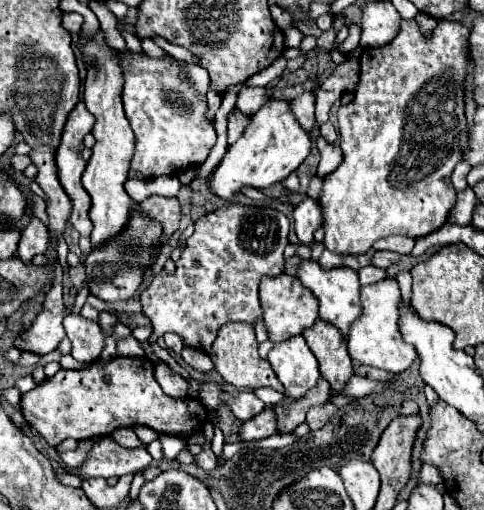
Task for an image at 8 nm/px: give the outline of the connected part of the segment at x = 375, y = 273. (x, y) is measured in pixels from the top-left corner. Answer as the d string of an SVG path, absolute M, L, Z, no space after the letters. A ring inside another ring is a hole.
M363 267L363 269L359 269L359 283L361 285L373 285L373 283L377 283L377 281L381 281L381 279L385 279L387 275L385 275L385 269L379 269L379 267Z

